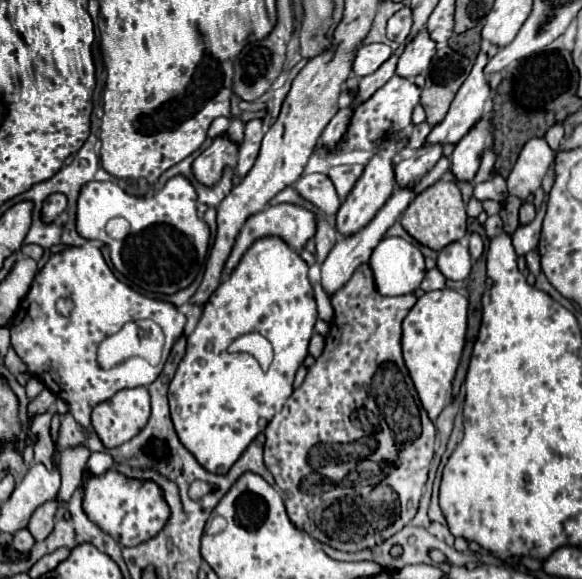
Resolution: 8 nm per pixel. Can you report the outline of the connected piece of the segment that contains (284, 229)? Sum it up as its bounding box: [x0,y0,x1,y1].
[225,204,317,274]

